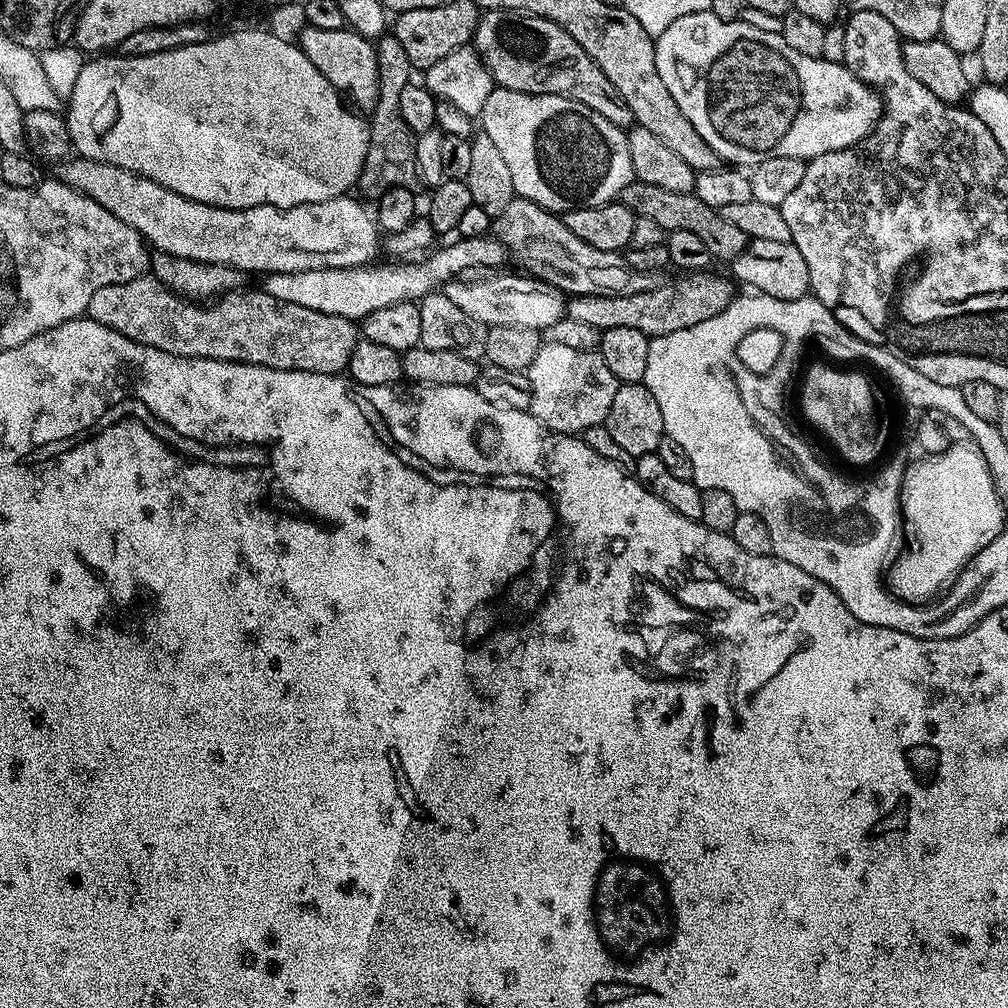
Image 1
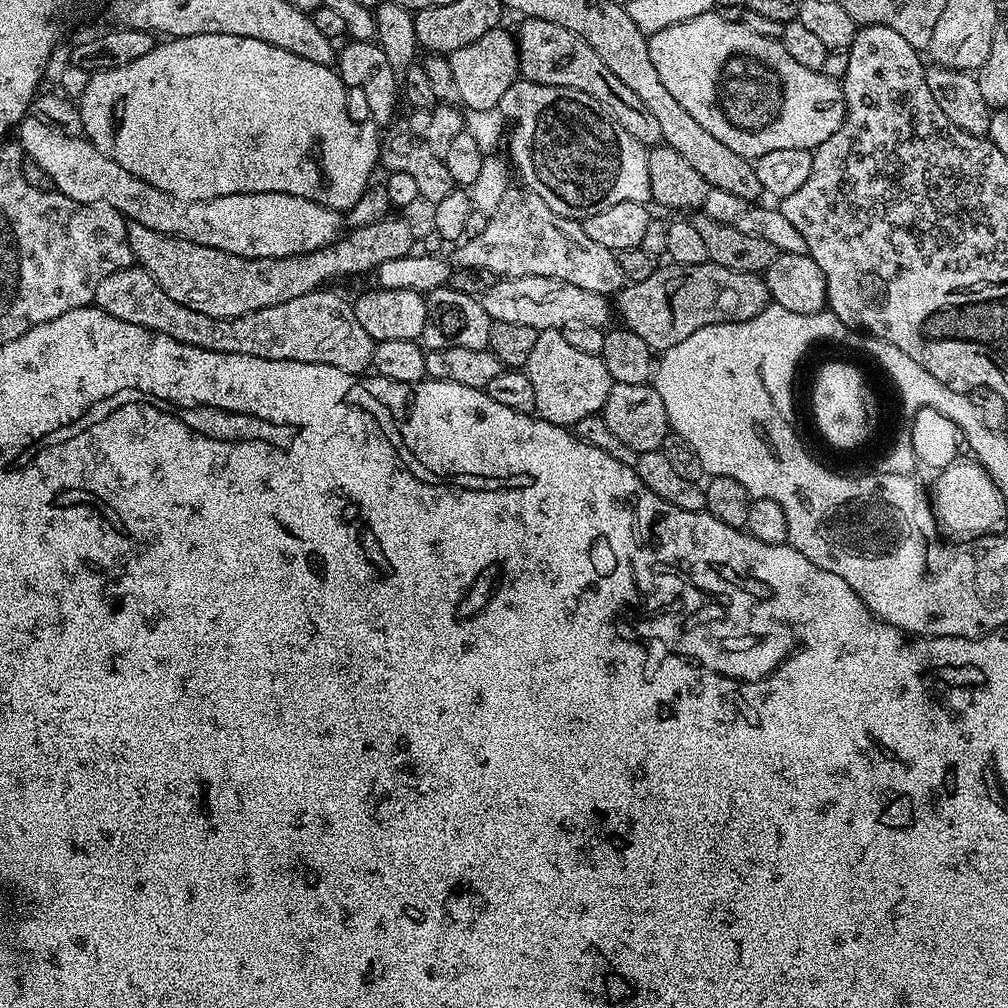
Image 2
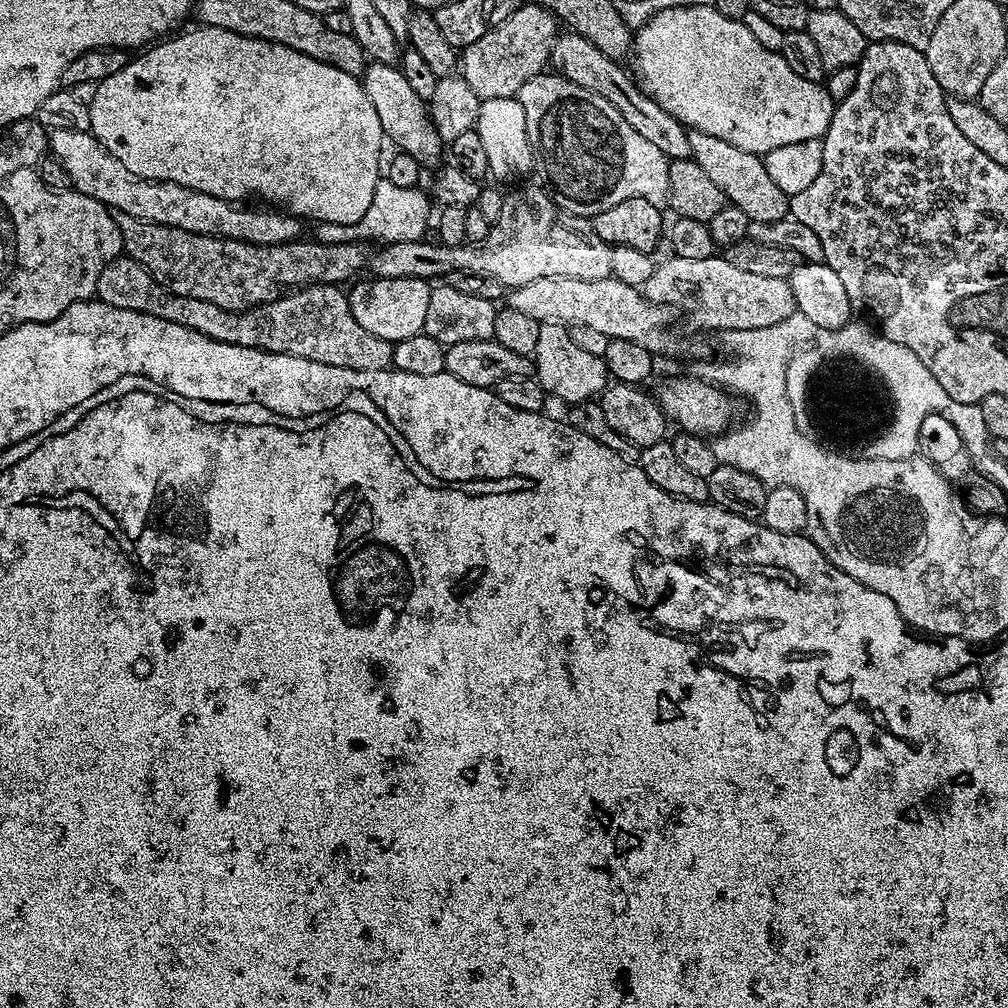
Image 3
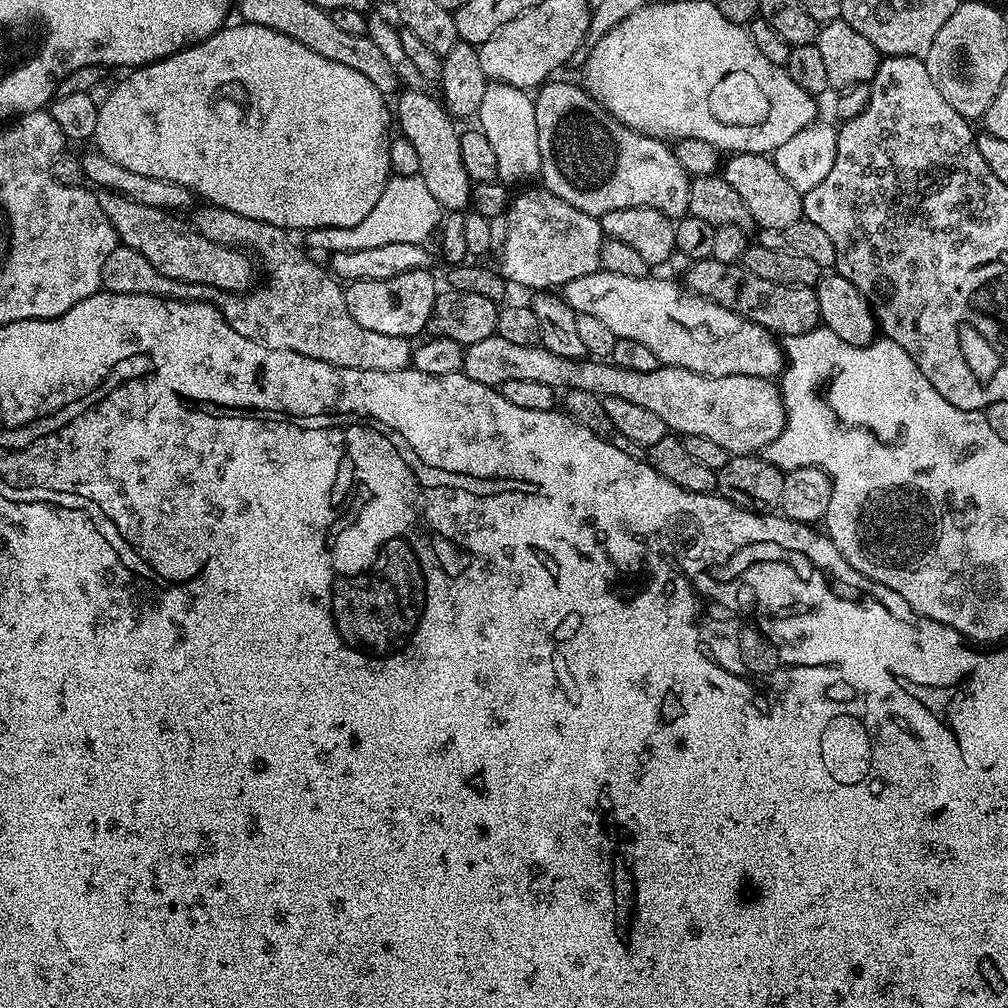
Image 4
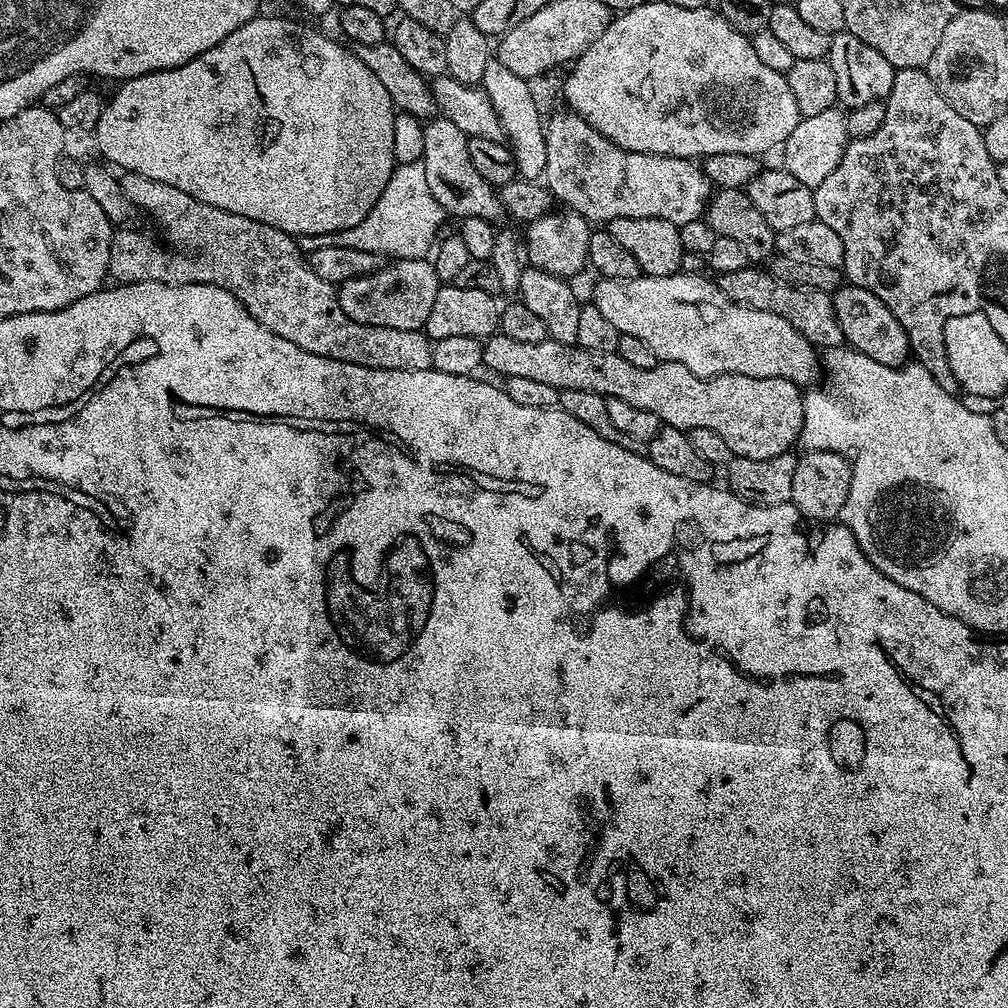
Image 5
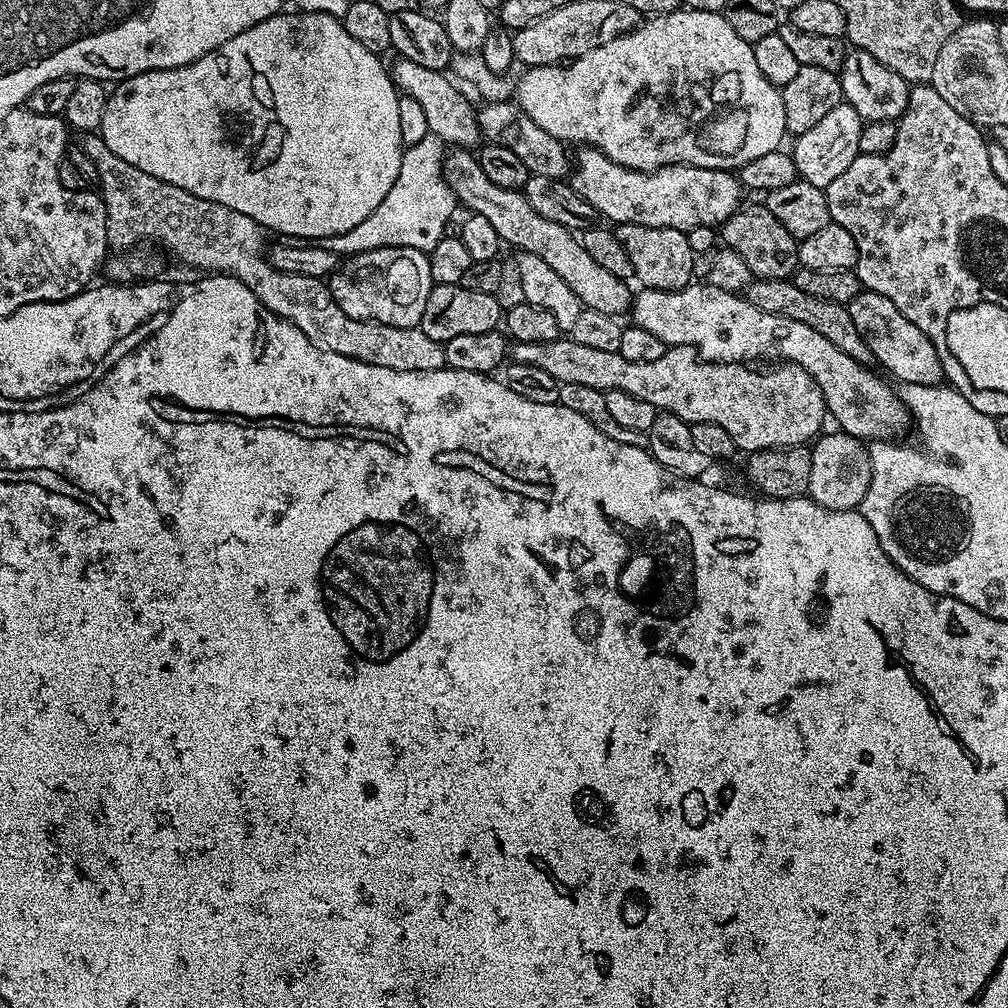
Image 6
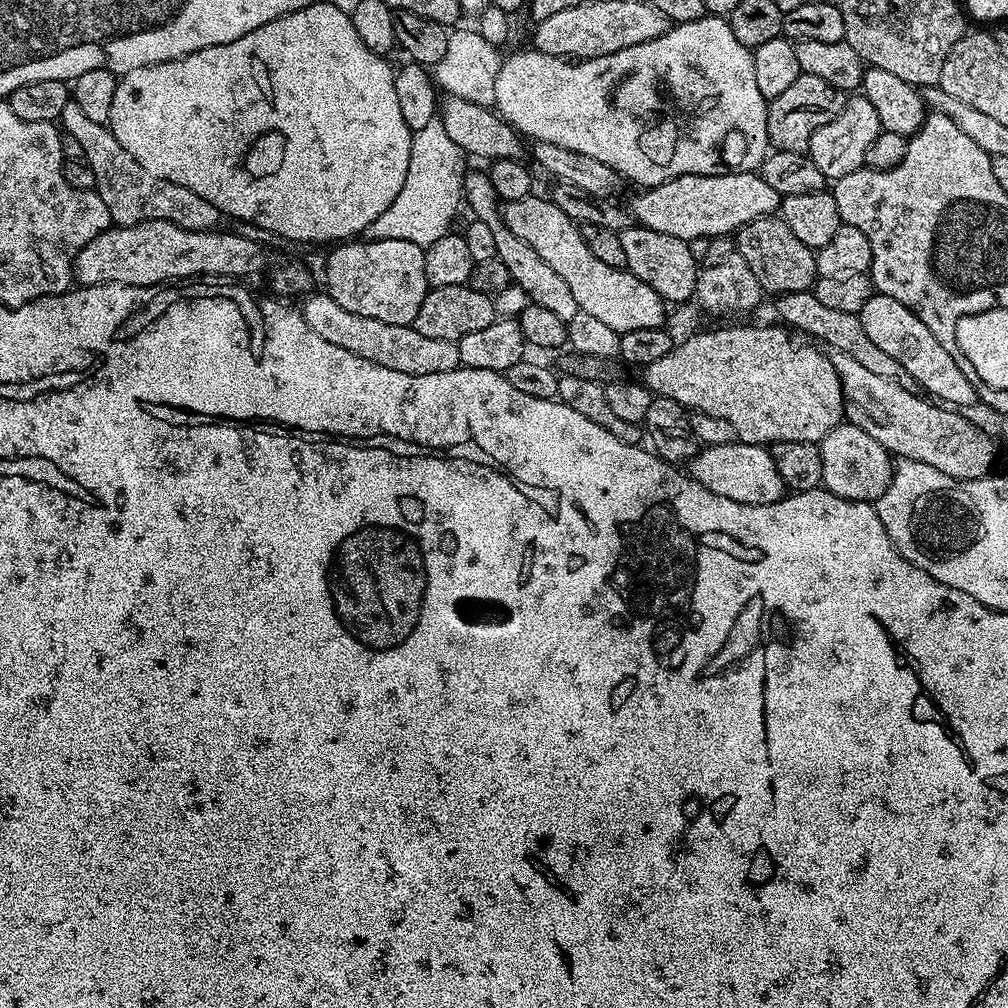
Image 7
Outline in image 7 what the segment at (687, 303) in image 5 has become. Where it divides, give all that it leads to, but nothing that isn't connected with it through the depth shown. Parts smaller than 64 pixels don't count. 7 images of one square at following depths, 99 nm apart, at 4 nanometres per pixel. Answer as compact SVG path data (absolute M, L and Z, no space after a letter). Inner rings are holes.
M832 352L831 357L842 382L844 420L858 426L858 430L866 430L893 457L926 462L926 466L934 466L934 470L955 480L981 480L993 471L997 441L992 441L978 425L971 424L963 411L941 406L923 395L915 396L911 387L873 374L854 362L850 354Z

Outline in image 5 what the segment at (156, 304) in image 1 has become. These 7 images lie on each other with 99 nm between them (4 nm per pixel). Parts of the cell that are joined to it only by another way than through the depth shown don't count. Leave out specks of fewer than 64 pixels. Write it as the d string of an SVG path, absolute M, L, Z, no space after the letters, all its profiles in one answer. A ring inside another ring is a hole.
M124 172L119 177L119 182L130 202L141 213L144 211L168 235L170 243L177 244L184 252L171 252L170 249L155 244L146 233L131 232L132 228L128 226L121 227L113 231L108 259L108 275L116 284L153 280L163 284L222 286L230 290L230 294L234 294L234 298L238 298L244 309L266 330L286 338L286 342L294 342L294 346L302 346L302 350L310 354L378 370L413 372L432 367L433 341L423 331L394 330L386 326L354 322L354 318L350 318L346 310L342 310L337 285L318 278L295 239L282 230L274 230L274 226L266 226L266 222L254 222L254 218L242 218L242 214L218 210L218 206L210 206L206 202L198 202L198 198L190 198L190 194L186 194L186 190L178 190L178 186L166 186L166 182L154 182L154 178L146 178L142 174Z

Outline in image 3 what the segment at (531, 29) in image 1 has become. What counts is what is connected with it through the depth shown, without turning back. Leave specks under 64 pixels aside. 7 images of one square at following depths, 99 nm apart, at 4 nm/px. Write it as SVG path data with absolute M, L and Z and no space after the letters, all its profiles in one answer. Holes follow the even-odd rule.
M568 30L565 33L565 36L564 33L557 35L552 47L551 71L582 86L582 90L598 94L598 98L606 98L606 102L610 102L610 106L614 106L614 110L618 110L618 114L622 114L622 118L626 118L626 122L630 122L630 126L634 126L634 130L638 130L642 138L647 138L653 146L658 146L658 150L662 150L669 161L689 159L692 155L689 131L679 120L662 110L656 99L648 95L633 77L632 81L624 73L625 65L602 54L602 50L594 46L594 42L582 38L577 32Z

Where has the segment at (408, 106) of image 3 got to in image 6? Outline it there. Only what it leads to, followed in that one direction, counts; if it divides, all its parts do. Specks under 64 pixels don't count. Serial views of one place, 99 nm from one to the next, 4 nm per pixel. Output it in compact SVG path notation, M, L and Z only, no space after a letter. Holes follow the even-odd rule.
M453 147L447 153L446 179L448 189L455 194L457 201L463 207L464 204L468 207L469 213L477 212L482 214L482 218L489 220L493 224L494 230L498 230L498 238L505 245L513 244L513 249L538 254L538 258L542 258L542 262L546 262L546 266L550 266L550 270L555 270L561 276L562 282L566 282L566 286L570 286L570 290L574 290L574 294L578 294L583 307L593 308L602 314L614 317L619 317L620 312L629 311L630 301L634 296L633 289L628 289L629 285L625 281L614 278L614 274L602 270L602 266L598 266L598 262L594 262L594 258L590 258L590 254L586 254L586 250L574 235L573 229L558 226L558 222L550 222L550 218L542 218L542 214L537 214L534 206L530 206L530 202L526 202L523 191L506 190L502 186L494 186L494 182L490 182L490 178L486 178L486 174L482 174L479 159L469 149Z

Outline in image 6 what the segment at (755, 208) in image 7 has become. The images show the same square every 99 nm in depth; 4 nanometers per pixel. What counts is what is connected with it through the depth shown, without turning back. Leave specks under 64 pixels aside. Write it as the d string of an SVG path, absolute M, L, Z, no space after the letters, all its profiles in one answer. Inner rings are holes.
M591 146L575 153L570 168L574 190L594 206L597 217L612 220L613 225L666 226L689 232L694 226L723 226L741 207L742 185L731 171L722 168L699 168L689 164L671 164L652 172L639 172L616 164L606 154Z

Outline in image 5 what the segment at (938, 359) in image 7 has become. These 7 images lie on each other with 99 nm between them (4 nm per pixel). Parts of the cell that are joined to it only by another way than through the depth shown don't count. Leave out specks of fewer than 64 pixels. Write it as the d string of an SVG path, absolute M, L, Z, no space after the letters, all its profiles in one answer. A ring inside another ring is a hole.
M850 283L837 288L831 293L831 297L832 309L838 318L838 326L842 326L844 344L847 347L855 348L857 352L874 358L874 362L882 362L891 368L903 365L909 359L910 345L906 330L902 330L902 322L898 322L898 318L890 314L890 306L886 306L882 298Z

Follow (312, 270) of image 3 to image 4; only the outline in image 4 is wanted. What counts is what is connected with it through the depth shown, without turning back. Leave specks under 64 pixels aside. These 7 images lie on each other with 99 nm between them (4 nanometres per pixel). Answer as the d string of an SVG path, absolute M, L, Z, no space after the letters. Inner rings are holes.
M105 189L99 191L97 196L103 214L115 228L119 243L123 247L137 250L164 277L233 294L242 294L253 285L253 261L241 249L216 243L185 219L178 220L175 213L138 203L121 192Z

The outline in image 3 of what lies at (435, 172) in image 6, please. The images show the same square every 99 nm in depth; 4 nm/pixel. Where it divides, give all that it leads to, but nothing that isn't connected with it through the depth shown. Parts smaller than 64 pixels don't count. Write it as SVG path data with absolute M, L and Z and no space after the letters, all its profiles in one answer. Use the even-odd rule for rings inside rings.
M386 178L377 182L374 190L374 202L370 202L370 210L358 218L353 224L322 224L315 225L315 239L322 243L350 243L352 241L371 242L380 240L381 245L393 244L394 242L410 242L411 240L425 239L428 228L428 200L427 191L420 192L419 187L406 188L394 186Z

